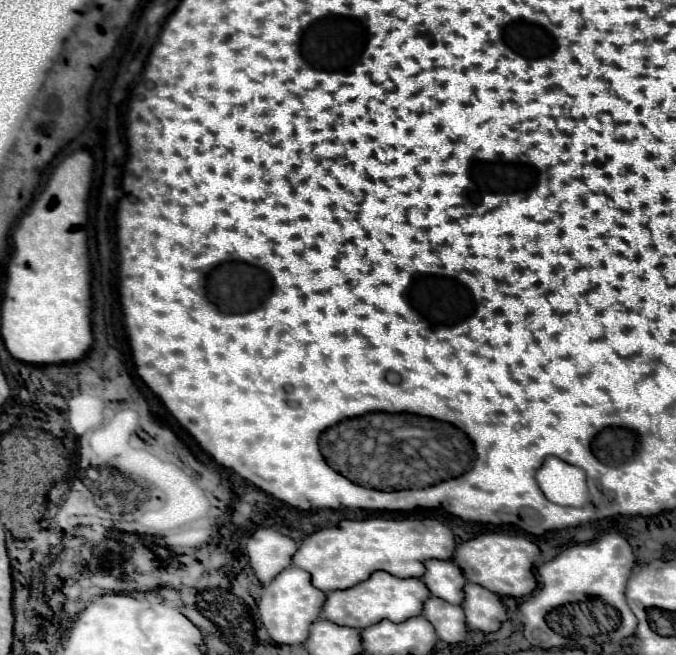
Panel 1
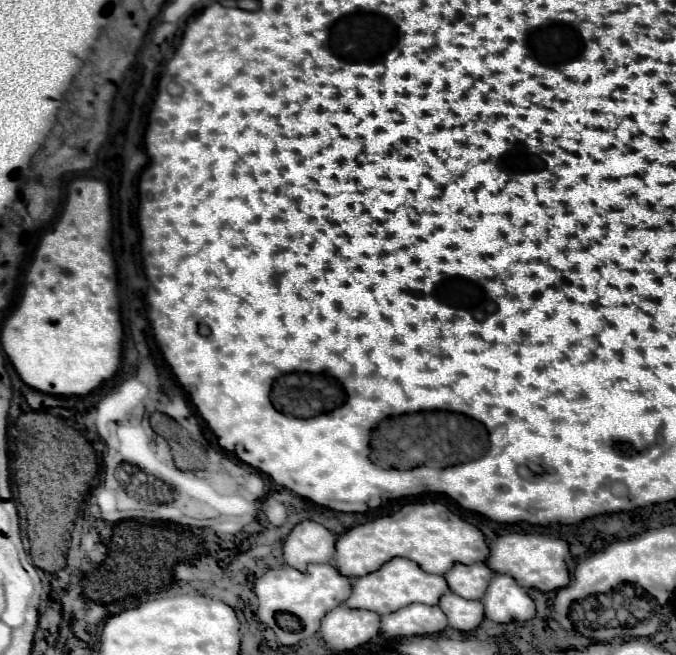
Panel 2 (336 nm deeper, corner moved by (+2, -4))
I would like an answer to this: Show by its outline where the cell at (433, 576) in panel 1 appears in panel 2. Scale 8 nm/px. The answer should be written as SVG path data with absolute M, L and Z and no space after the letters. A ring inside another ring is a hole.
M457 563L451 571L447 571L445 581L453 593L463 599L481 599L485 595L487 583L493 577L493 571L485 563L461 565Z

